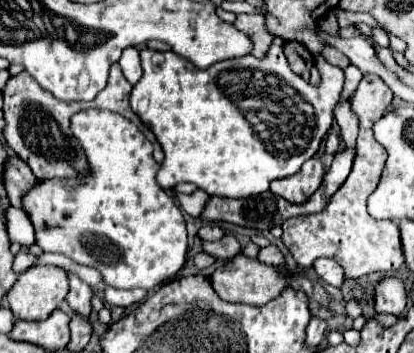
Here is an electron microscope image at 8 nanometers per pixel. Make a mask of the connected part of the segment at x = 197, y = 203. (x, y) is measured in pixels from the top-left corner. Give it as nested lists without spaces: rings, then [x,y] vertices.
[[[196,190],[194,194],[186,196],[186,194],[178,194],[178,200],[180,200],[180,206],[190,214],[190,216],[202,216],[204,212],[204,206],[208,204],[208,194],[204,190]]]

